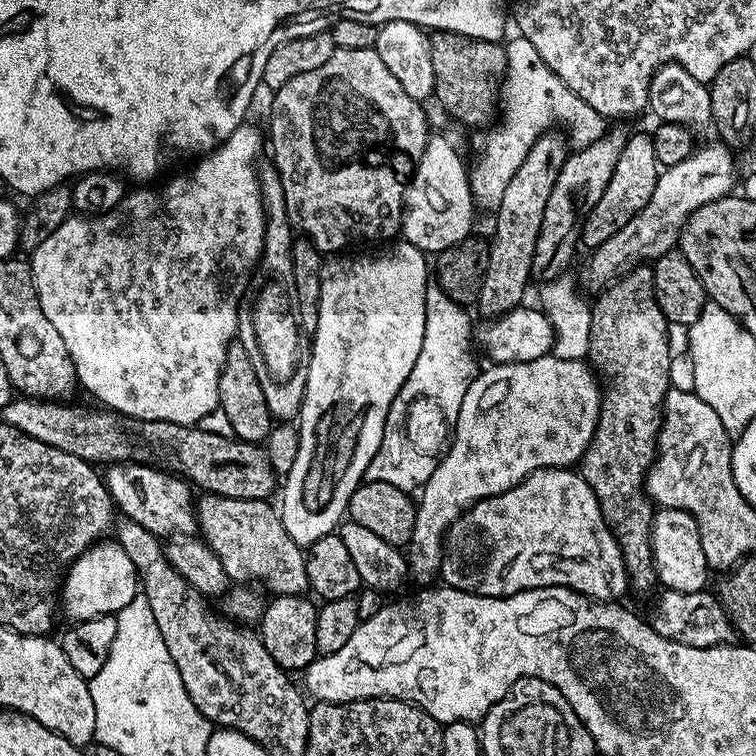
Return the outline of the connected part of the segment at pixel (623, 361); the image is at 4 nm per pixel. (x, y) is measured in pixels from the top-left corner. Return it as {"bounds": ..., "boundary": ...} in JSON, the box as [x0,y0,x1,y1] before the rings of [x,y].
{"bounds":[578,266,674,592],"boundary":[[[641,266],[633,272],[627,272],[621,280],[603,289],[597,296],[600,297],[592,304],[587,359],[606,381],[606,387],[602,392],[598,426],[584,459],[578,465],[578,471],[590,490],[594,490],[594,498],[598,498],[604,520],[622,550],[629,585],[640,592],[648,592],[652,587],[657,587],[658,581],[652,561],[654,505],[648,498],[646,481],[648,471],[657,458],[656,444],[660,440],[660,425],[664,423],[664,399],[670,387],[670,362],[674,355],[672,344],[668,341],[670,325],[656,301],[651,267]]]}

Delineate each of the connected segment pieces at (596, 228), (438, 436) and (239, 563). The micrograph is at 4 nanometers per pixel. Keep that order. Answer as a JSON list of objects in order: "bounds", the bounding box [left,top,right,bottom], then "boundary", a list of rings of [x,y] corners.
[{"bounds":[583,131,662,249],"boundary":[[[646,131],[635,132],[629,135],[626,142],[626,150],[614,170],[614,178],[610,178],[610,186],[606,186],[606,194],[598,198],[598,206],[590,210],[590,214],[584,219],[583,243],[589,249],[597,248],[606,238],[614,238],[646,202],[650,202],[650,194],[654,194],[654,186],[658,182],[662,166],[654,154],[654,142]]]},{"bounds":[364,286,478,494],"boundary":[[[429,286],[426,290],[426,334],[422,338],[422,350],[418,350],[418,362],[414,362],[410,378],[406,378],[390,406],[382,446],[378,454],[374,454],[374,462],[370,462],[370,466],[364,471],[365,481],[390,482],[390,486],[398,486],[403,492],[412,494],[423,489],[430,474],[438,470],[445,449],[456,431],[462,398],[466,398],[466,390],[478,375],[476,356],[472,353],[474,332],[472,336],[472,324],[464,312],[467,312],[465,305],[454,302],[439,286]]]},{"bounds":[195,494,309,596],"boundary":[[[204,494],[195,501],[196,522],[198,525],[199,535],[202,537],[205,544],[210,546],[210,550],[214,550],[214,554],[218,554],[218,562],[222,562],[222,570],[226,570],[229,581],[232,582],[252,582],[248,580],[257,580],[261,584],[259,587],[265,593],[272,596],[303,596],[309,591],[308,575],[306,574],[306,552],[297,546],[294,538],[290,538],[290,534],[286,534],[286,526],[280,521],[279,511],[275,507],[271,508],[271,503],[268,500],[247,500],[246,498],[226,498],[225,496],[213,496]]]}]

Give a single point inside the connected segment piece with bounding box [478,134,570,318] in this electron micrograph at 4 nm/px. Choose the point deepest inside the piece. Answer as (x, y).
(519, 214)

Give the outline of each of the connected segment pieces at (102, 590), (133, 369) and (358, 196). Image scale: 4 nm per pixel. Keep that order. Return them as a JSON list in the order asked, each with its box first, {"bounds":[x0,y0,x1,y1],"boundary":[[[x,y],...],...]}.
[{"bounds":[62,542,138,621],"boundary":[[[97,542],[84,551],[70,565],[62,585],[62,612],[69,616],[69,621],[89,620],[99,616],[115,616],[121,612],[138,594],[138,577],[134,570],[134,562],[130,562],[130,554],[122,550],[115,542]]]},{"bounds":[30,122,264,425],"boundary":[[[251,122],[239,124],[234,130],[234,134],[227,136],[224,141],[216,146],[211,152],[207,153],[203,158],[197,159],[196,164],[189,170],[185,176],[176,176],[169,184],[164,184],[161,188],[140,188],[137,192],[129,191],[124,197],[124,201],[114,210],[110,210],[101,216],[82,216],[72,214],[67,220],[62,222],[58,230],[51,234],[42,246],[38,246],[36,250],[30,253],[30,267],[32,270],[32,281],[34,282],[34,290],[38,294],[38,302],[42,314],[46,314],[46,318],[50,318],[50,323],[54,325],[54,330],[58,330],[58,334],[62,337],[62,342],[66,342],[66,350],[70,350],[70,358],[74,362],[74,370],[76,371],[76,379],[81,389],[85,388],[96,401],[105,409],[119,412],[120,415],[131,418],[133,421],[141,420],[157,420],[158,422],[172,422],[174,424],[190,424],[199,425],[200,420],[206,418],[211,412],[215,412],[220,403],[220,395],[218,394],[218,378],[222,374],[222,366],[226,362],[226,350],[237,339],[238,329],[240,327],[240,314],[244,300],[244,291],[248,288],[248,283],[252,280],[252,271],[256,268],[256,263],[261,263],[264,255],[264,196],[260,192],[260,172],[256,168],[256,159],[260,156],[260,132]]]},{"bounds":[268,47,430,254],"boundary":[[[370,47],[366,49],[342,49],[336,48],[334,54],[330,54],[330,58],[318,66],[318,70],[310,70],[310,74],[298,74],[298,78],[290,78],[290,82],[286,82],[286,86],[275,89],[271,93],[272,96],[272,121],[269,122],[268,128],[272,131],[272,160],[271,163],[274,165],[277,174],[280,176],[280,181],[282,182],[282,192],[286,198],[286,214],[288,215],[288,223],[292,225],[293,229],[301,237],[306,238],[313,244],[313,246],[318,249],[322,254],[336,254],[344,248],[347,244],[356,244],[359,240],[384,240],[380,242],[388,242],[393,238],[399,237],[402,232],[402,221],[404,218],[404,196],[409,181],[413,176],[416,175],[416,167],[422,158],[422,154],[426,150],[428,145],[428,138],[430,135],[430,129],[428,129],[428,116],[424,113],[425,105],[419,100],[410,98],[410,94],[406,94],[406,90],[402,90],[401,84],[398,83],[398,78],[394,78],[394,74],[390,74],[390,70],[386,70],[386,62],[382,62],[382,58],[378,58],[375,47]]]}]

